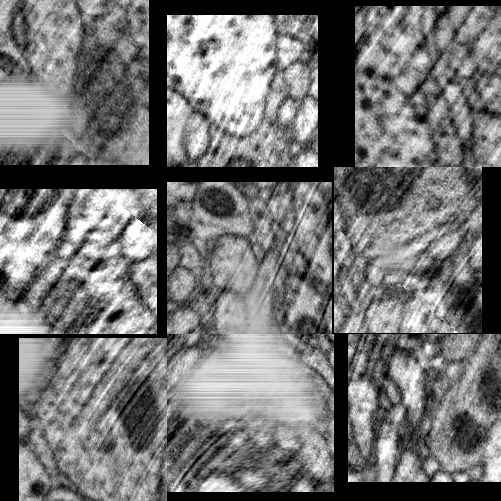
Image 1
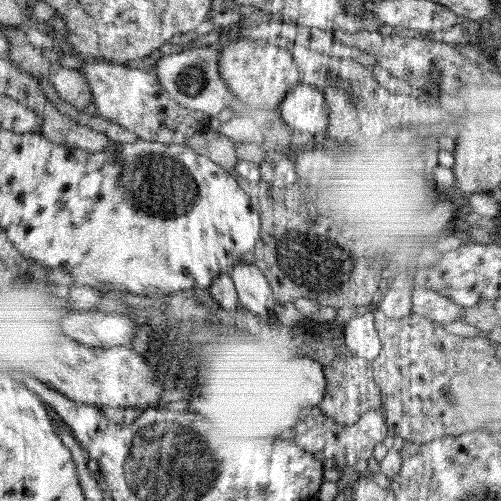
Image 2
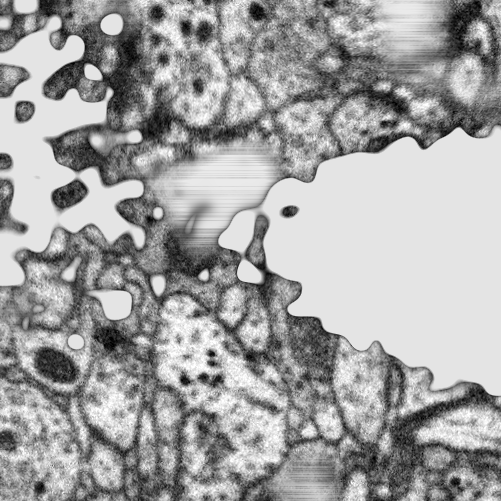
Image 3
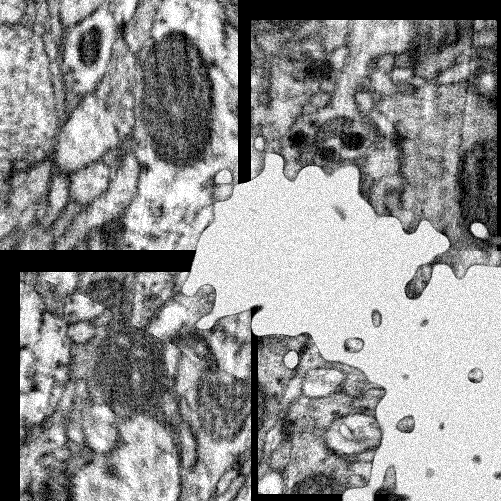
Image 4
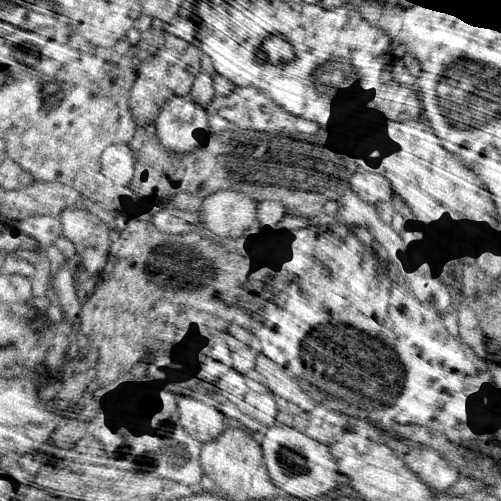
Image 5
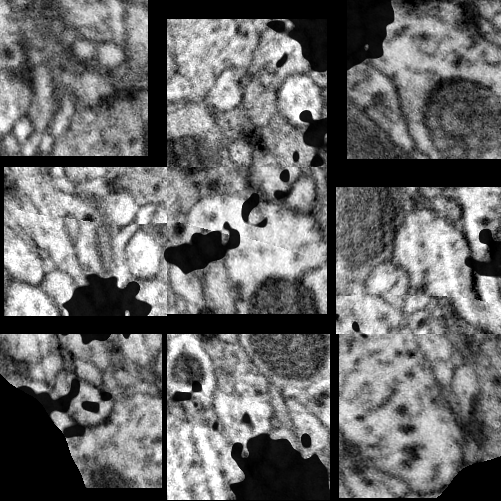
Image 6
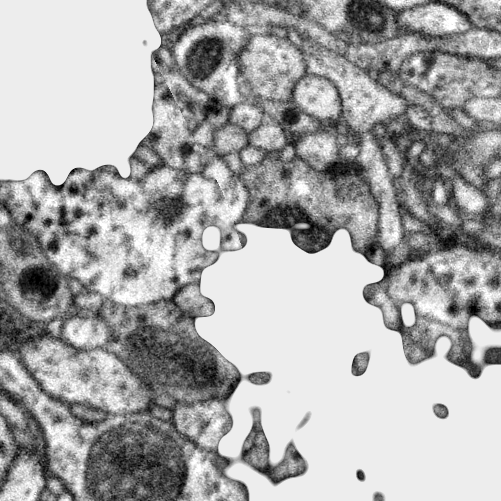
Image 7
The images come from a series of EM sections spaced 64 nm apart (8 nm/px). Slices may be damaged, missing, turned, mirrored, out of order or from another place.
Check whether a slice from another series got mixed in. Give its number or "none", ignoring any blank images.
none

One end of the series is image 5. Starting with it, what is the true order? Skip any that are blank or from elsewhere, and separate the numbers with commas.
5, 4, 6, 2, 7, 1, 3

